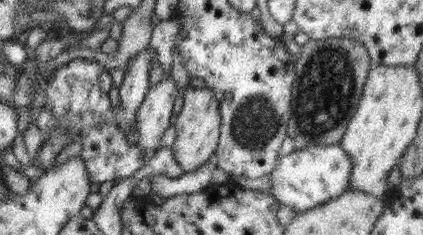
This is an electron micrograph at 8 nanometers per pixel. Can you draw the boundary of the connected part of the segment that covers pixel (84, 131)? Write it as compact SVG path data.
M78 58L60 66L44 90L46 108L55 117L55 123L45 132L46 138L39 153L30 164L47 170L64 147L66 135L63 131L71 131L68 137L80 141L82 145L80 158L89 166L91 184L133 177L144 164L144 157L139 147L127 142L114 121L115 112L108 98L111 83L113 80L109 71L96 62Z

